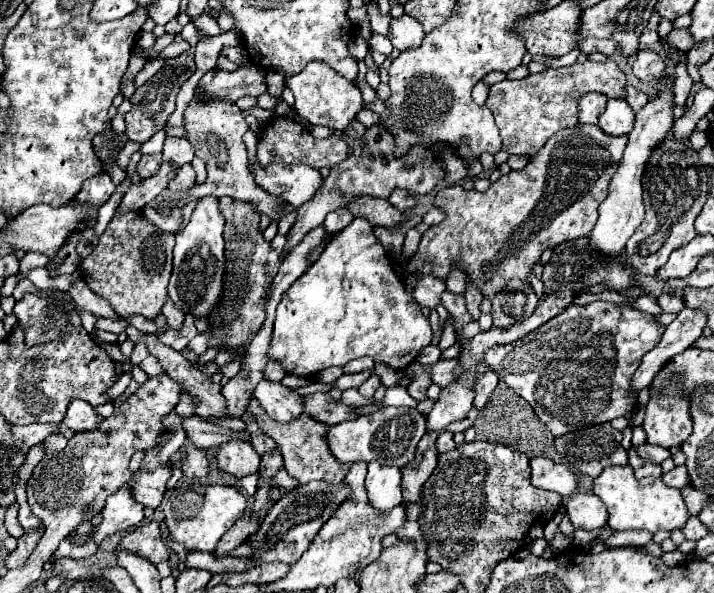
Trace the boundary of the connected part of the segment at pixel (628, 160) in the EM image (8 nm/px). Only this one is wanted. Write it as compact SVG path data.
M666 76L664 80L660 80L656 92L652 96L648 96L648 104L636 112L636 124L632 128L632 132L628 134L628 146L624 150L624 156L620 160L620 166L616 170L616 174L612 176L610 184L608 184L608 196L606 200L600 204L598 212L600 218L590 234L592 238L592 248L596 248L602 254L608 256L620 256L628 238L634 234L634 230L642 224L644 220L644 204L642 204L642 176L644 170L648 166L648 160L652 156L652 152L666 140L668 130L674 126L674 76Z

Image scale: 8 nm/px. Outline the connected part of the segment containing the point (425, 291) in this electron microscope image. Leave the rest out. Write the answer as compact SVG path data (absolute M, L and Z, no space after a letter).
M414 272L416 286L412 290L414 300L420 306L428 306L430 310L440 304L440 294L446 290L446 280L430 274L430 272Z

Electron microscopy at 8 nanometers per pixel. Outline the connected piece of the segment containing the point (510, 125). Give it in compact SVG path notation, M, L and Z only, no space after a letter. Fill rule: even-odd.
M590 62L572 64L566 68L550 68L540 74L530 74L524 80L504 80L492 84L486 106L492 110L494 120L500 128L502 150L508 154L536 154L546 140L562 128L576 126L576 106L582 94L602 92L608 98L624 98L626 88L624 72L612 62Z

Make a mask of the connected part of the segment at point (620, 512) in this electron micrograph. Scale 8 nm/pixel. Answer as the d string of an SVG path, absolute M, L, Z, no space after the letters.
M608 466L594 478L592 492L604 502L608 510L608 526L612 530L678 530L688 520L688 510L680 490L668 488L660 478L638 480L630 466Z

